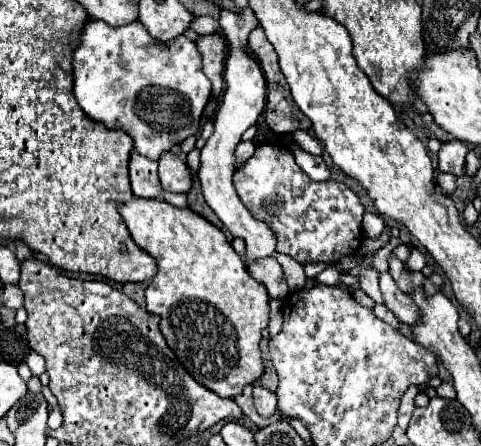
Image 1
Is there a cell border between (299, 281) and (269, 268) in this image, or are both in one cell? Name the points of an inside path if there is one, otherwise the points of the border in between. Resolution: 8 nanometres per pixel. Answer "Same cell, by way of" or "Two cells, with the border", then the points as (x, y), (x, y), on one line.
Two cells, with the border (273, 257), (279, 262), (279, 265), (283, 270), (283, 275), (284, 278), (287, 280), (287, 285), (290, 292)

